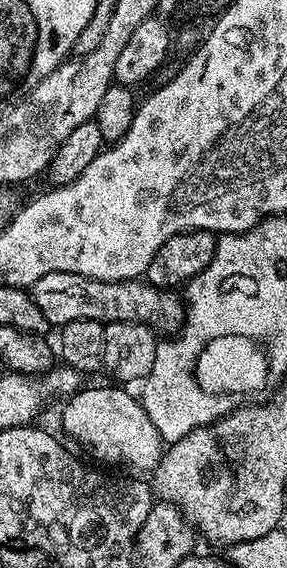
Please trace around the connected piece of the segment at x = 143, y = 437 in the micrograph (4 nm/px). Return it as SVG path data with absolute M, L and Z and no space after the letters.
M85 386L77 391L65 402L68 404L60 415L60 423L74 442L89 447L98 458L108 463L129 463L132 467L141 467L145 473L151 473L160 464L165 444L139 398L123 386L111 386Z

